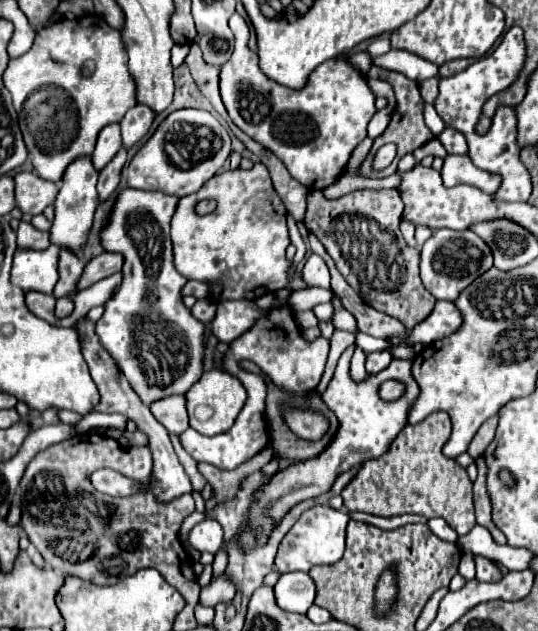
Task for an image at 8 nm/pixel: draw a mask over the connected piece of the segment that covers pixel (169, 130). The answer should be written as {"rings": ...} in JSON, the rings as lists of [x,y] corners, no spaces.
{"rings":[[[195,108],[173,110],[133,156],[127,186],[139,190],[161,190],[181,198],[197,192],[211,176],[215,176],[229,154],[231,138],[209,112]]]}

